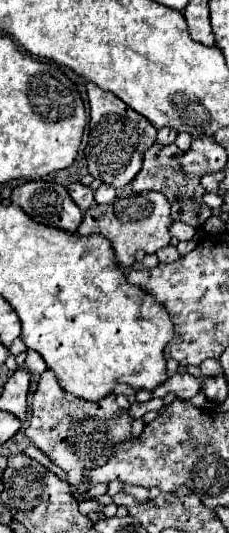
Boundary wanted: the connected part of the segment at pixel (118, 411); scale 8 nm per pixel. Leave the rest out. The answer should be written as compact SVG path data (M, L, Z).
M44 370L32 398L32 416L26 436L52 460L52 464L66 472L66 482L70 486L80 494L86 494L88 484L84 484L84 468L104 464L104 460L112 456L112 448L116 448L116 444L132 438L132 418L128 410L116 404L116 394L108 394L98 402L80 400L60 388L52 370Z

